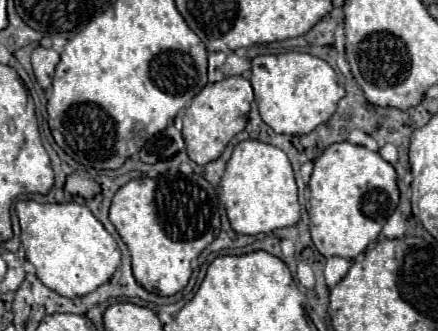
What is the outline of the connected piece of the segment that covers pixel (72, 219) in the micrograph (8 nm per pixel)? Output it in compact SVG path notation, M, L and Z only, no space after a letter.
M16 203L21 228L21 246L26 259L34 265L36 277L58 295L82 297L104 285L120 265L120 251L116 239L92 215L86 205L78 203Z

